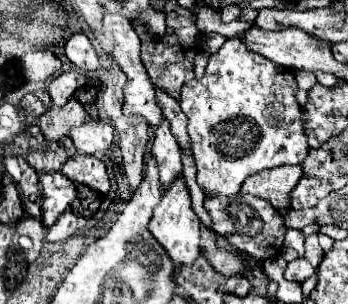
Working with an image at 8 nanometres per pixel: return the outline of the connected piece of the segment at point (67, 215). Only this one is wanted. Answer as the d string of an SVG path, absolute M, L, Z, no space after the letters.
M68 208L68 210L64 210L64 212L60 214L60 218L56 220L56 224L46 230L46 240L48 240L48 242L66 240L66 238L70 238L76 230L80 230L84 224L86 224L86 218L74 214L74 212Z

